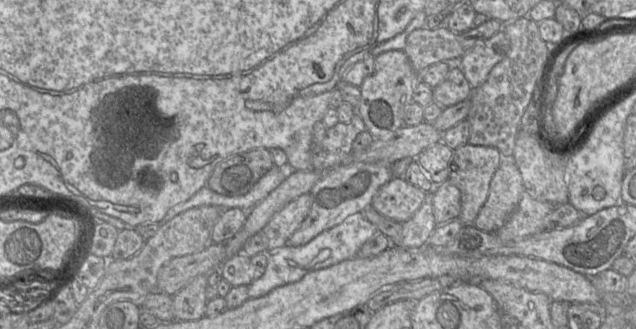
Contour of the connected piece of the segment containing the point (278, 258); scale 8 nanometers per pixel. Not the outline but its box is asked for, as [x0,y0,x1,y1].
[248,213,380,298]

